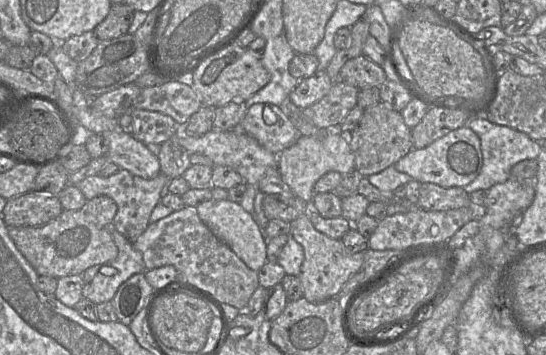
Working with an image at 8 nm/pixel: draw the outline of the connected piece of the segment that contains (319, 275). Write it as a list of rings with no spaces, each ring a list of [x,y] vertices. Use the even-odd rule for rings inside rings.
[[[309,214],[300,215],[291,222],[290,236],[304,250],[304,261],[299,274],[303,297],[311,303],[338,298],[344,284],[361,267],[364,261],[364,252],[350,253],[345,249],[341,240],[329,238],[316,230],[309,219]]]

